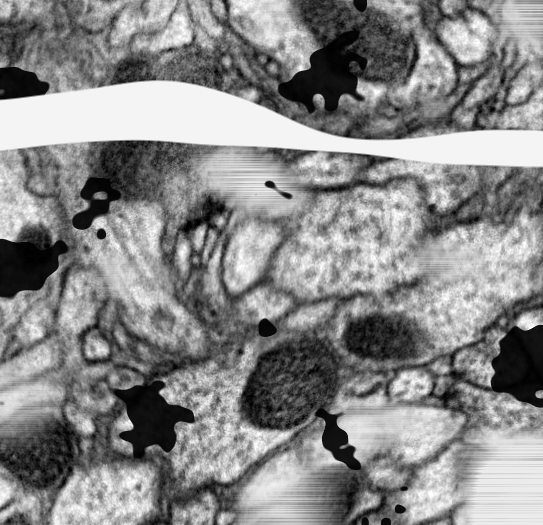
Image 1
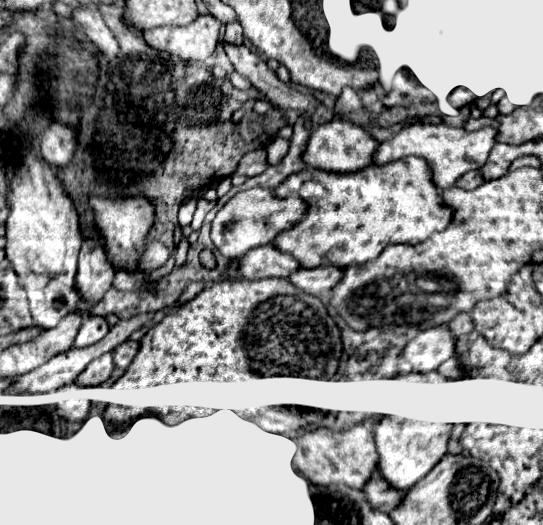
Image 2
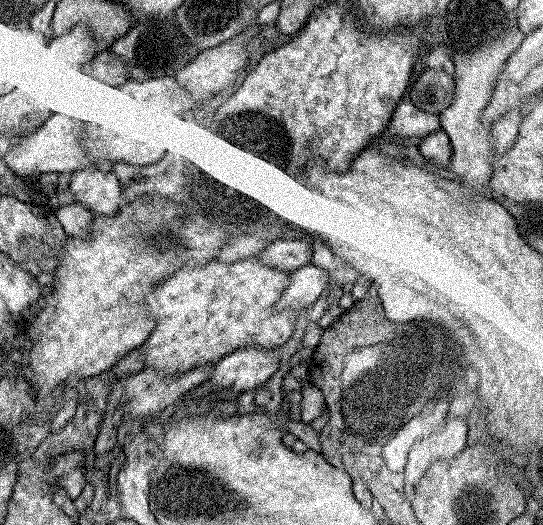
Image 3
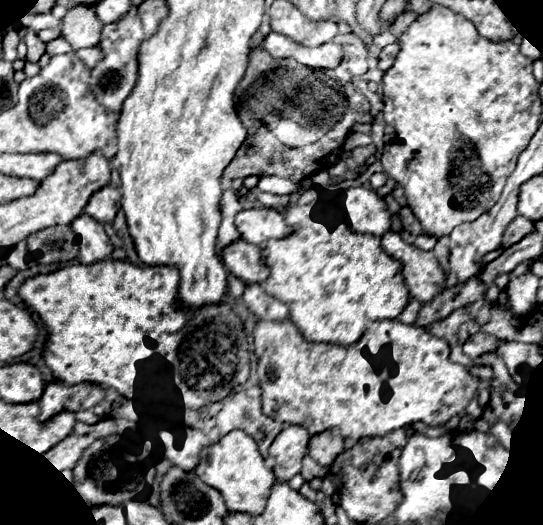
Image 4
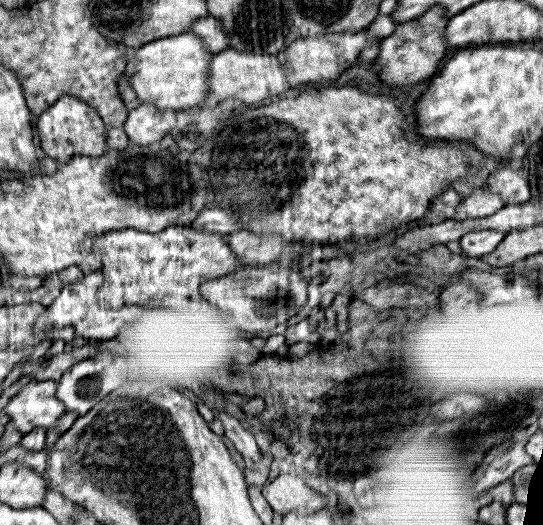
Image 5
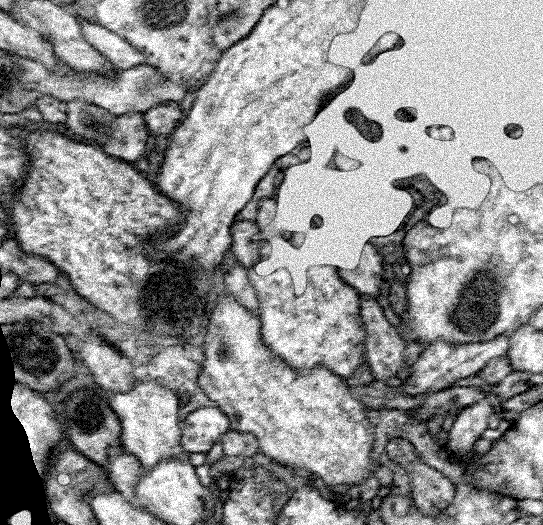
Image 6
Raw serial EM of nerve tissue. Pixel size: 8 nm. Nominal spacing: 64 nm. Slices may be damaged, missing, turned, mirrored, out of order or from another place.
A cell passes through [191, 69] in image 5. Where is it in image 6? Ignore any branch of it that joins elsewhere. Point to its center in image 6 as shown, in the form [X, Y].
[172, 494]

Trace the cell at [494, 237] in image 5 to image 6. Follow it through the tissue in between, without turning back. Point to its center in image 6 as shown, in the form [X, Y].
[162, 118]

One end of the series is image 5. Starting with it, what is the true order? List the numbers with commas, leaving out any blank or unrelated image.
5, 2, 1, 3, 4, 6

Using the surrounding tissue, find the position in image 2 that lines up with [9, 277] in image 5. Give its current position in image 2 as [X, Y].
[542, 160]

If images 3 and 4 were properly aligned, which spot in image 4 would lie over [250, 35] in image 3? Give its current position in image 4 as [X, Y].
[114, 421]

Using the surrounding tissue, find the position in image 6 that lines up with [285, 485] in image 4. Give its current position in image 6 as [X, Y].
[187, 456]

